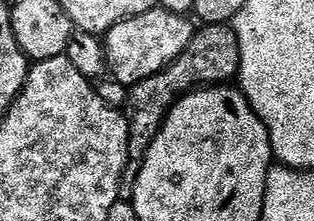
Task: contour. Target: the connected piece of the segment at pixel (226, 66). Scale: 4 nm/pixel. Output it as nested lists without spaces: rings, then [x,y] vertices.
[[[202,23],[194,31],[191,42],[179,58],[172,60],[159,74],[151,74],[151,78],[143,78],[143,82],[132,85],[129,92],[129,108],[127,119],[129,122],[129,160],[121,175],[118,201],[132,201],[135,182],[139,178],[141,164],[145,160],[151,142],[159,134],[169,112],[177,105],[182,96],[189,92],[196,92],[198,88],[206,86],[225,86],[229,80],[238,75],[241,70],[239,58],[239,38],[229,24]]]

